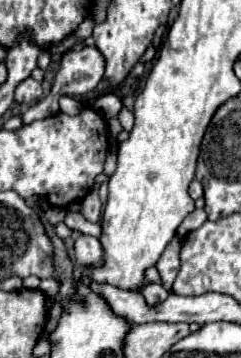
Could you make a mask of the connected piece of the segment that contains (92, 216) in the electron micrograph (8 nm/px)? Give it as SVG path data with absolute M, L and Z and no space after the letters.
M97 185L87 193L87 197L83 199L83 209L81 209L83 217L91 223L99 223L101 221L101 201L97 195Z

